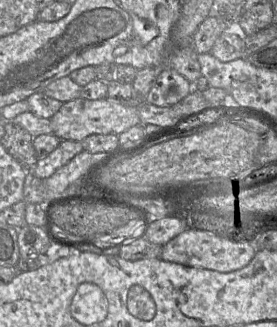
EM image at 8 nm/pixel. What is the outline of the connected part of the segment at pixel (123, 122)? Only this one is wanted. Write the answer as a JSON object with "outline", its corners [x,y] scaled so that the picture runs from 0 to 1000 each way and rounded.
{"outline":[[[394,297],[350,306],[278,300],[227,315],[224,327],[181,361],[191,410],[220,428],[296,434],[332,410],[419,410],[509,379],[498,327],[455,324]]]}

